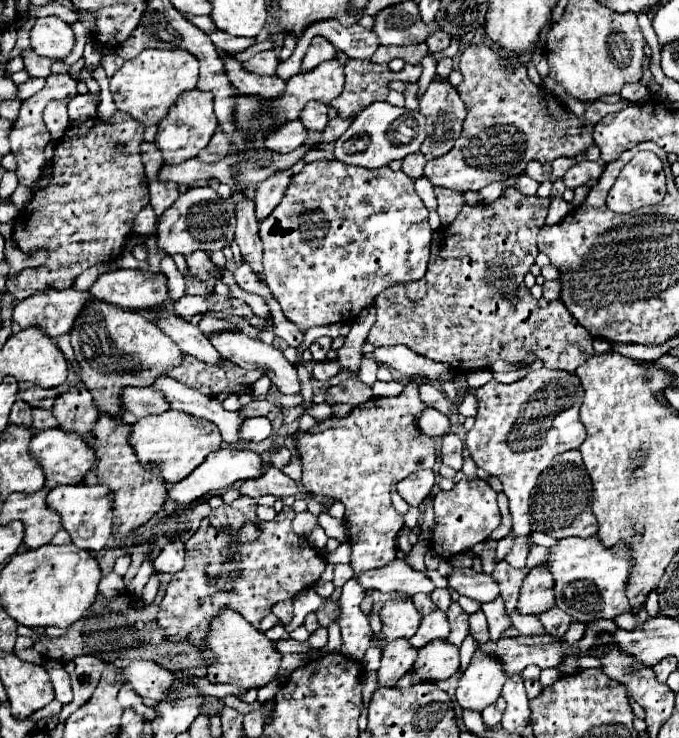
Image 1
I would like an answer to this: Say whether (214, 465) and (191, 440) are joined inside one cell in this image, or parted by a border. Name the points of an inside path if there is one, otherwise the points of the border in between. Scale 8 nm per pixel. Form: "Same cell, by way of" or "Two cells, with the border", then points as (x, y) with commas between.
Two cells, with the border (177, 483), (188, 478), (189, 474), (192, 474), (192, 471), (196, 470), (204, 462), (204, 459), (208, 458), (209, 454), (220, 450), (223, 446)

